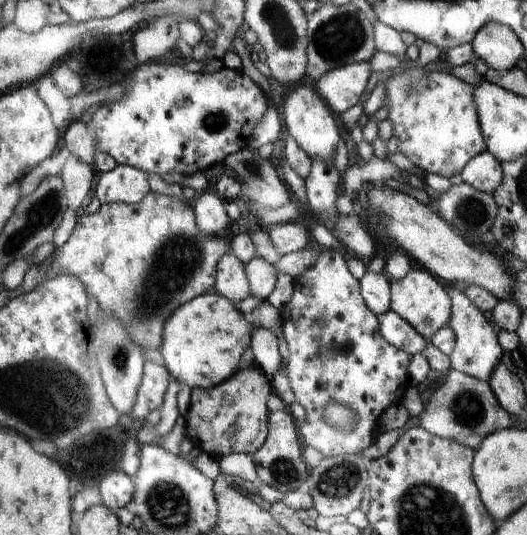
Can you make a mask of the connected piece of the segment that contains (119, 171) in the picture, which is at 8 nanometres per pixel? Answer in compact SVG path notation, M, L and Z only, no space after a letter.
M117 165L109 172L97 173L93 189L94 197L97 197L101 204L109 204L112 202L135 204L143 200L150 191L148 175L149 173L146 173L146 171L142 171L142 169L131 165Z

